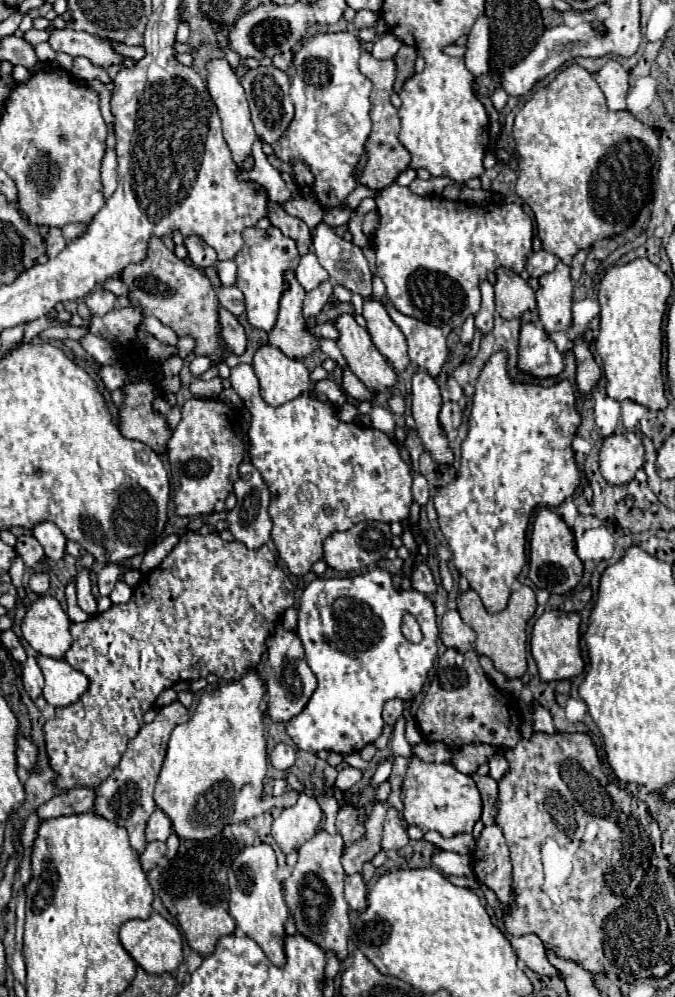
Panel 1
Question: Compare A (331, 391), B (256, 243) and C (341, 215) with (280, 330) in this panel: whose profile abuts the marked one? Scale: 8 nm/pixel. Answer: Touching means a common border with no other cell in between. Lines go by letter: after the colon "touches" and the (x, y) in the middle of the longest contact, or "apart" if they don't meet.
A: apart
B: touches (280, 297)
C: apart

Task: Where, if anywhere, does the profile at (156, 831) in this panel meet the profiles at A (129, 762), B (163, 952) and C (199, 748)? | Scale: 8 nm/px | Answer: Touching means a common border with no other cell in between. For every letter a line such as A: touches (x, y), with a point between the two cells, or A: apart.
A: touches (145, 827)
B: apart
C: touches (167, 816)

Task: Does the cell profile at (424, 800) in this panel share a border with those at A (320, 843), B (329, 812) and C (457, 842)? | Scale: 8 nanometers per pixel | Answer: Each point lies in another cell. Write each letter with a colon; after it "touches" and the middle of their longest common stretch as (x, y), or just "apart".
A: apart
B: apart
C: touches (446, 837)

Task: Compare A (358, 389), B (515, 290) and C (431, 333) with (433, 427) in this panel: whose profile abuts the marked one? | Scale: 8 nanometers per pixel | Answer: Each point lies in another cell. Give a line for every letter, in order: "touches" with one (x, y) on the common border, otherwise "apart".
A: apart
B: apart
C: touches (428, 372)

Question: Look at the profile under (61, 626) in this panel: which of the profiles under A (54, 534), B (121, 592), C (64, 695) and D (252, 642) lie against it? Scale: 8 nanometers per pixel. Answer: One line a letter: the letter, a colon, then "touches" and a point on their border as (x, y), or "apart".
A: apart
B: apart
C: touches (49, 656)
D: touches (72, 640)

